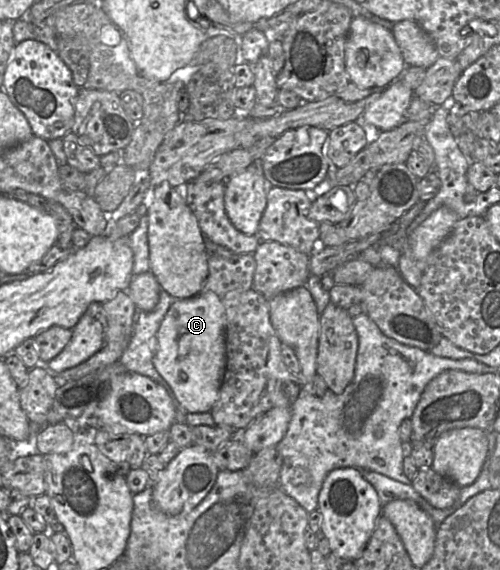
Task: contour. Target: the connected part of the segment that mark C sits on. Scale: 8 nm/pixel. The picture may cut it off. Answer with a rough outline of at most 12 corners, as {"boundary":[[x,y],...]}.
{"boundary":[[217,294],[173,301],[153,365],[187,412],[210,412],[226,367]]}

